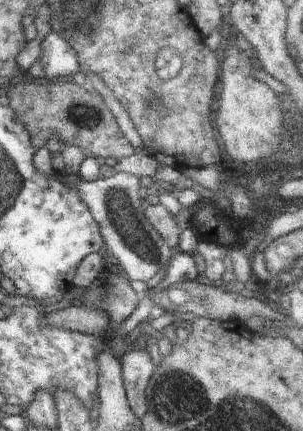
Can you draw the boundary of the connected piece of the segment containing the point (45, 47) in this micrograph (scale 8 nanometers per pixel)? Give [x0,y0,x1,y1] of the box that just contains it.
[39,32,80,79]

